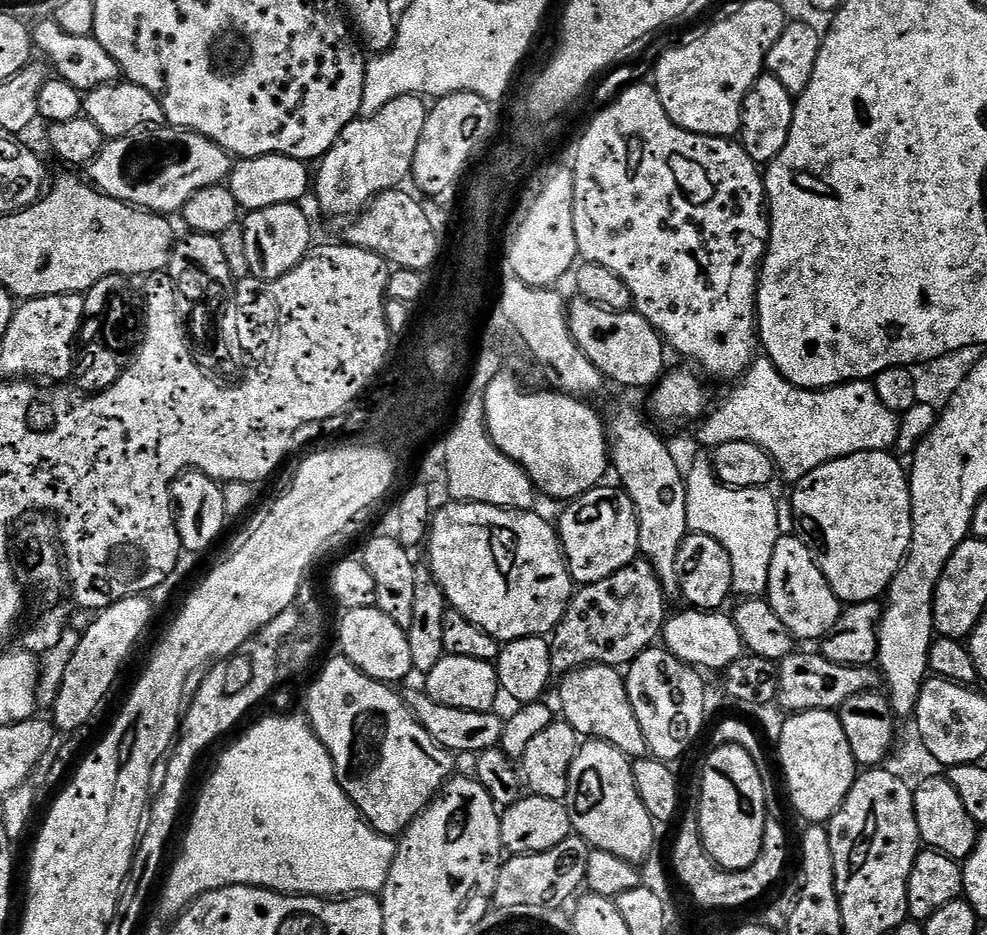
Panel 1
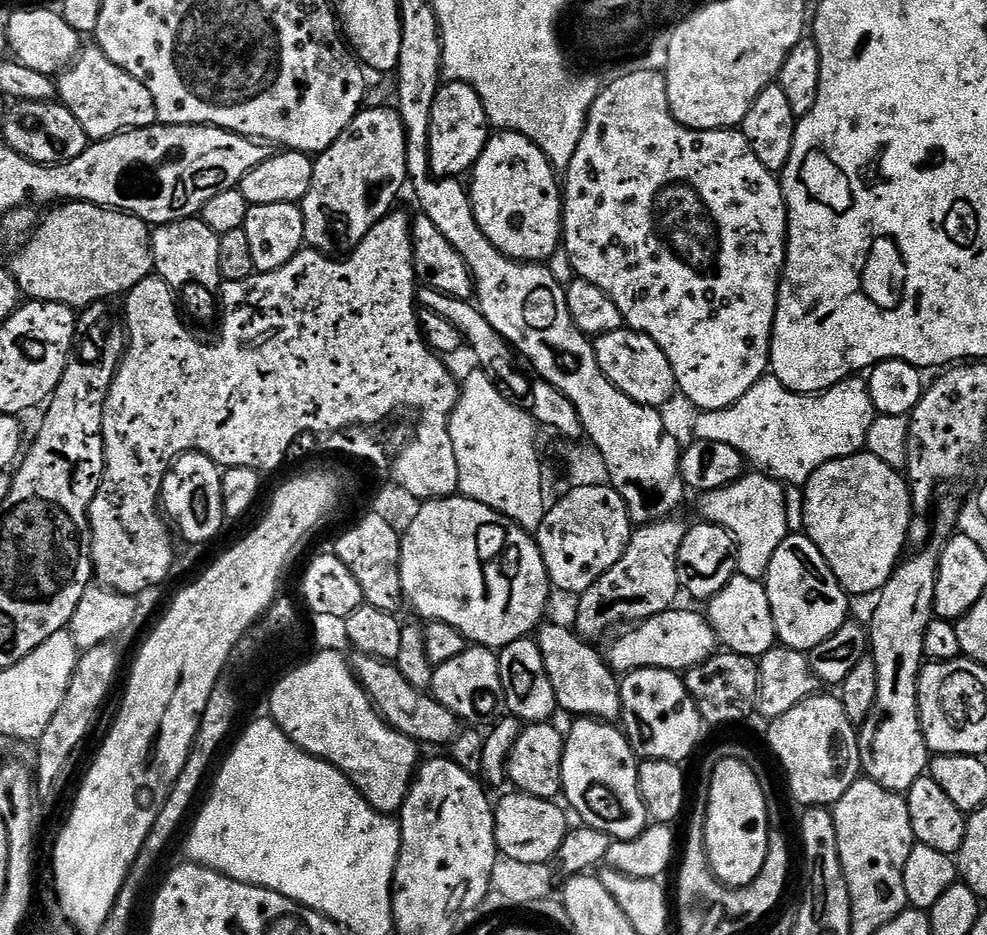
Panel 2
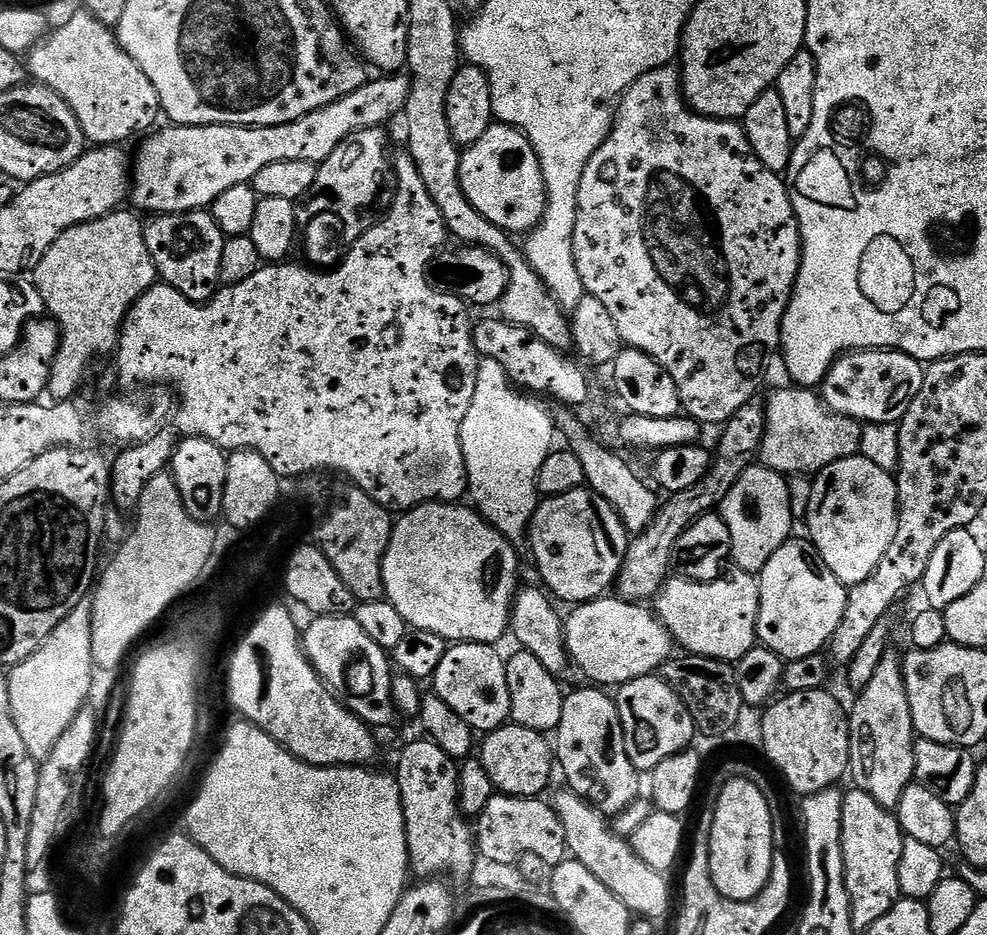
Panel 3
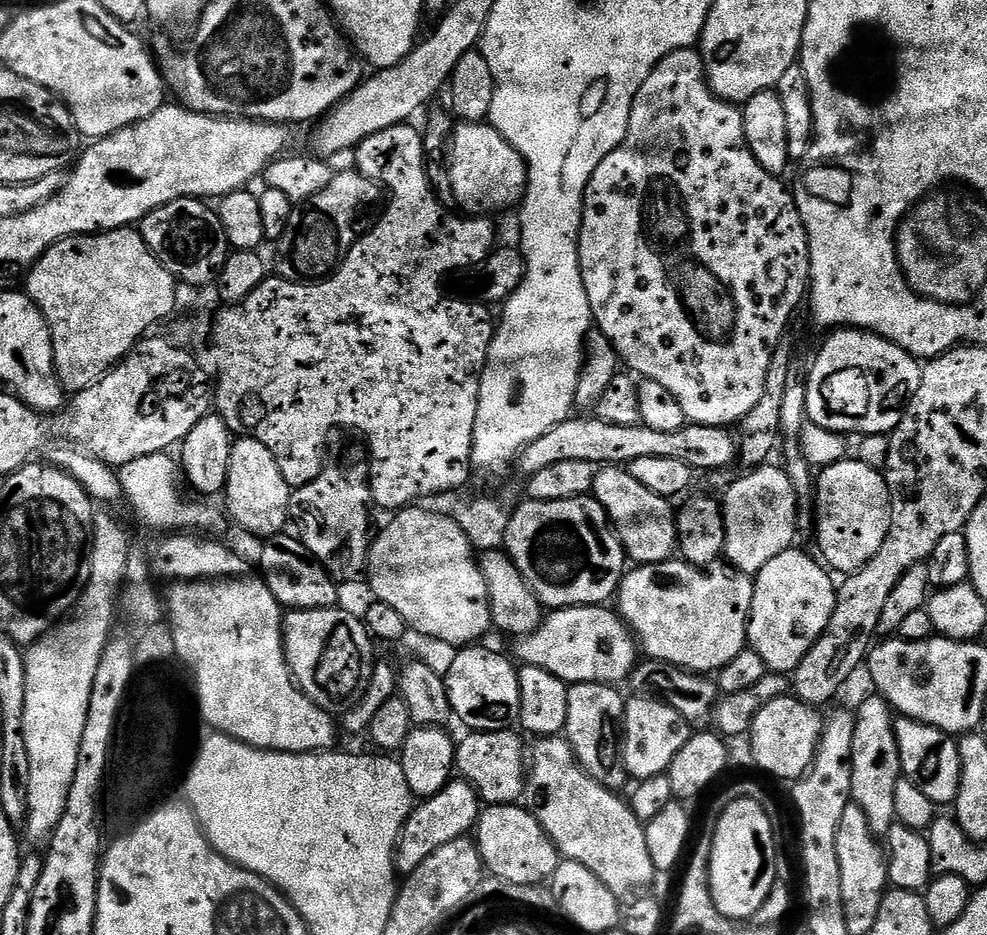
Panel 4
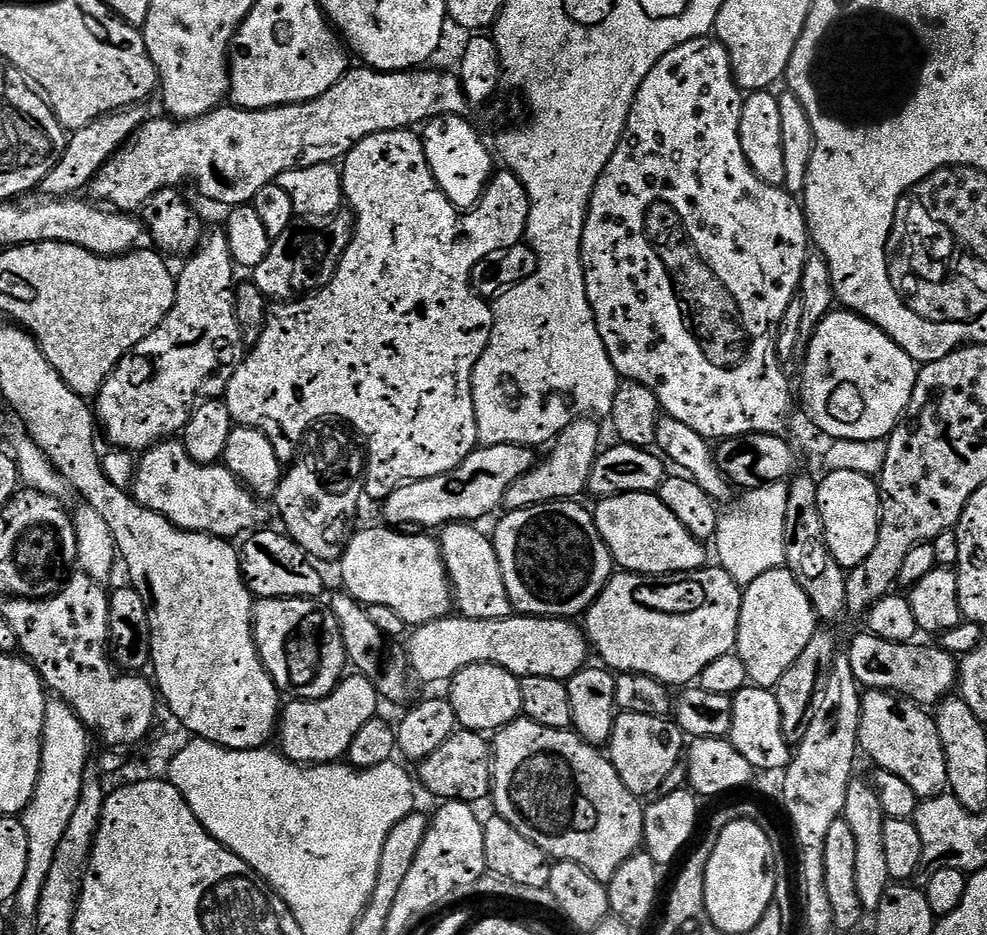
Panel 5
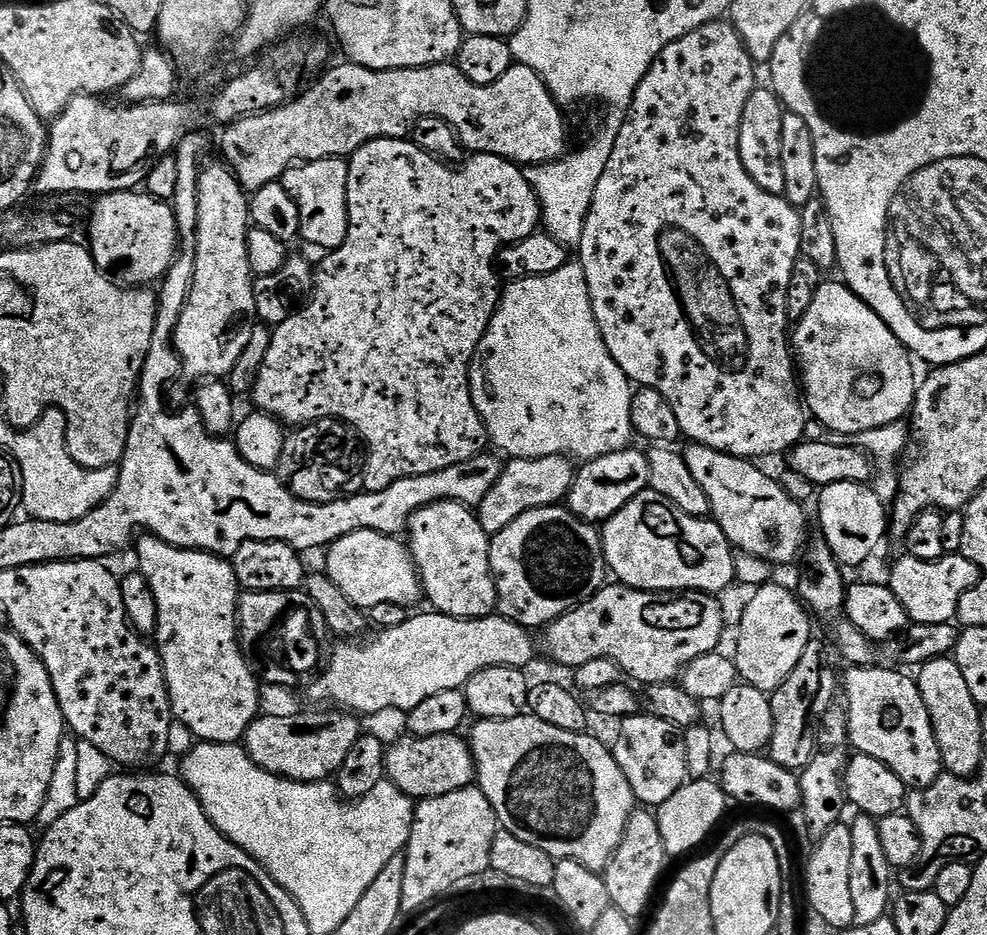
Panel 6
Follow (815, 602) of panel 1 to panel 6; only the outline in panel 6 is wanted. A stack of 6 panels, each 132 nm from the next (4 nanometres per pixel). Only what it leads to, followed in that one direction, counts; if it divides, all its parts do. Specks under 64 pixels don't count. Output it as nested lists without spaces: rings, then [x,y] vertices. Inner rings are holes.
[[[776,583],[762,584],[751,593],[752,597],[740,616],[740,633],[736,636],[734,651],[739,679],[769,694],[782,686],[794,666],[798,666],[798,658],[809,651],[811,644],[808,643],[812,640],[813,621],[797,593]]]

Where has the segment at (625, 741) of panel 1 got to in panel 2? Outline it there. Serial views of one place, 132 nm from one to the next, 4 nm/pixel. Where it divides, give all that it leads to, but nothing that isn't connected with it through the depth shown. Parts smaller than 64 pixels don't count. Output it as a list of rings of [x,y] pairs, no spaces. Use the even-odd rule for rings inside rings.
[[[541,623],[534,639],[542,650],[546,662],[546,674],[550,674],[550,686],[554,686],[554,698],[561,713],[569,712],[572,718],[591,718],[605,722],[621,719],[620,680],[608,667],[605,657],[595,652],[589,641],[581,639],[571,627]]]

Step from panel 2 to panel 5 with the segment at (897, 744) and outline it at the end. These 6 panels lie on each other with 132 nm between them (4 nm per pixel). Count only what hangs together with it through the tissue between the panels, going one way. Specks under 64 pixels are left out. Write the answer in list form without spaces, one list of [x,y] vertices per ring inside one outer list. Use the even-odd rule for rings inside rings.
[[[860,778],[852,779],[846,790],[842,819],[850,822],[854,843],[858,846],[858,854],[854,858],[854,886],[858,889],[858,902],[862,902],[865,913],[874,914],[890,887],[890,870],[886,867],[886,850],[882,843],[882,826],[886,817],[882,802],[878,802],[878,794],[871,783],[863,784]]]

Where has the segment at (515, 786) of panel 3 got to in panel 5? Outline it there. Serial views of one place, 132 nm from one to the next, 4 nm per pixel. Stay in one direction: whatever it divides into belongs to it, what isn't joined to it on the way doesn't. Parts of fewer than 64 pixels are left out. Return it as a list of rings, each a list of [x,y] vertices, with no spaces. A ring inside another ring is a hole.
[[[453,732],[446,742],[442,742],[442,746],[438,746],[438,750],[434,750],[434,754],[419,761],[418,768],[418,780],[423,791],[425,788],[430,795],[437,796],[437,801],[477,802],[489,799],[492,790],[492,750],[489,741],[479,732]]]

